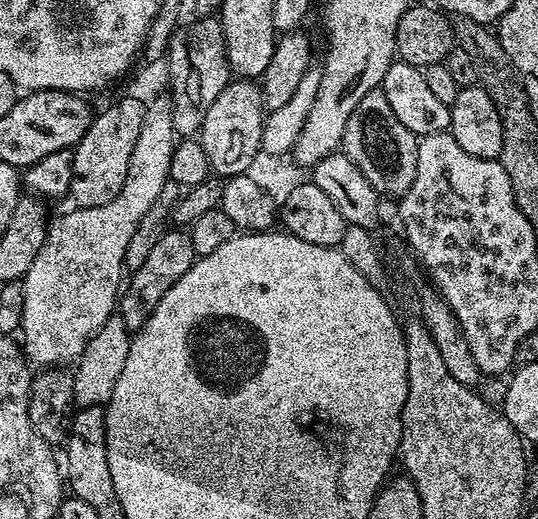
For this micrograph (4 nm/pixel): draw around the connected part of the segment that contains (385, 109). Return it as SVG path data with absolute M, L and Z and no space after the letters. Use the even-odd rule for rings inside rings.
M382 88L369 91L369 95L357 103L353 115L349 115L341 149L349 159L353 159L353 163L357 163L361 175L365 175L381 195L387 196L388 193L394 199L402 198L417 175L419 138L399 122L397 115L393 115Z

